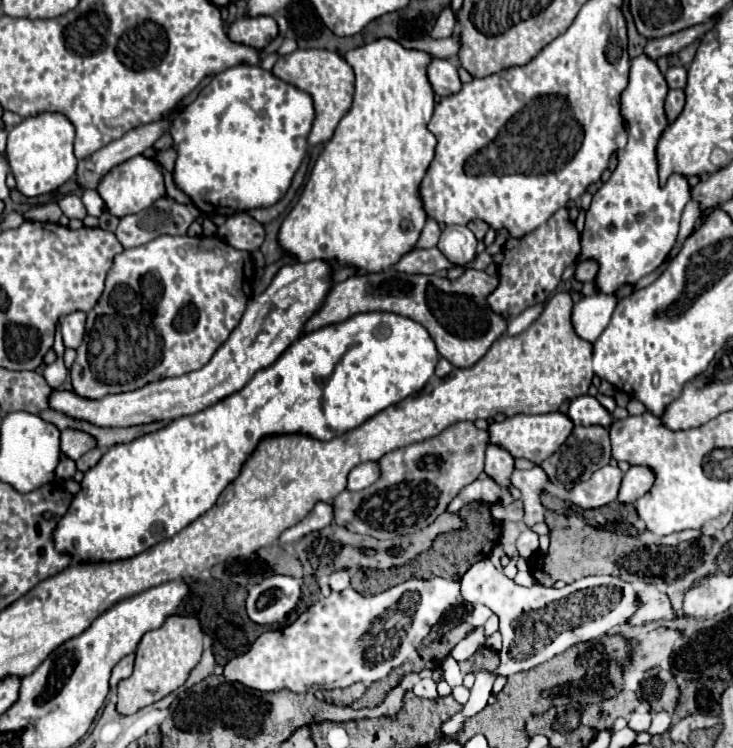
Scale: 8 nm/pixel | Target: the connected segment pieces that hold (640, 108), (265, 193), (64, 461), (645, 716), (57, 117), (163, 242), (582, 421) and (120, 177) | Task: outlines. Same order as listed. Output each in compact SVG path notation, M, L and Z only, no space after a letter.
M647 54L635 56L631 60L629 86L621 94L621 110L629 126L629 142L617 156L619 162L615 172L593 196L581 238L579 258L595 258L599 262L601 268L595 284L603 294L613 294L625 282L635 284L639 278L661 266L677 240L681 212L691 200L687 178L679 178L675 174L665 186L659 186L655 146L659 142L659 134L663 134L669 124L663 110L665 96L667 82L657 62Z
M233 66L211 78L197 98L187 104L171 122L169 134L177 152L173 182L185 192L205 216L233 216L253 208L277 204L291 186L291 180L307 152L307 136L315 118L313 98L273 76L261 66Z
M63 456L57 466L57 478L73 478L73 474L75 474L75 462L71 458Z
M639 706L639 708L629 716L629 722L627 722L627 726L629 726L631 730L635 730L635 732L645 732L645 730L649 728L649 724L651 724L651 714L649 714L649 710L647 710L645 706Z
M45 112L35 118L25 118L9 132L7 158L11 172L17 180L17 190L23 196L33 198L49 194L75 174L77 158L73 154L73 138L75 138L73 124L63 114L57 112Z
M159 236L143 246L137 248L129 248L123 250L121 254L117 254L113 258L113 266L107 274L105 280L105 290L99 298L99 302L95 304L95 308L87 314L87 328L85 328L85 338L81 342L81 346L77 348L77 358L75 364L71 366L69 374L71 374L71 382L73 382L73 390L83 396L83 398L103 398L103 394L119 394L119 392L127 392L127 390L137 390L139 386L145 386L147 382L155 382L159 378L167 378L167 376L181 376L193 370L199 370L201 366L205 366L211 356L215 354L215 350L229 338L231 330L239 324L247 298L251 298L251 270L253 270L253 262L249 252L243 250L235 250L233 246L229 246L225 240L221 240L219 236Z
M589 394L573 398L569 404L569 410L567 410L567 416L575 426L591 426L591 424L611 426L609 412L597 402L597 398L593 398Z
M133 156L129 160L125 160L123 164L115 166L97 186L99 196L105 202L105 208L109 214L123 218L129 214L137 214L141 210L145 210L147 206L151 206L151 202L155 202L157 198L165 196L165 182L163 182L163 174L157 168L157 164L145 156Z

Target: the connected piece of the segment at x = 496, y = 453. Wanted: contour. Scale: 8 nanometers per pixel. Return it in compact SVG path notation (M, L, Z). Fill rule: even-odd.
M499 446L487 448L487 458L485 458L485 474L495 480L499 486L509 486L511 484L511 472L513 472L513 458L505 450L499 450Z

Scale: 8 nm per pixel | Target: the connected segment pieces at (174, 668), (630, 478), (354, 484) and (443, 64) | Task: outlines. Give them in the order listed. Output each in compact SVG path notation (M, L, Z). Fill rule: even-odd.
M175 614L159 630L147 632L137 646L133 674L121 680L117 686L119 694L117 712L123 716L135 714L137 710L175 692L179 686L185 684L191 670L199 664L201 652L203 652L203 632L197 618Z
M631 466L623 476L617 500L621 504L635 502L651 490L653 482L655 482L655 474L651 474L651 470L647 470L645 466Z
M365 462L365 464L359 464L351 470L349 474L349 484L347 484L347 490L363 490L367 486L371 486L373 482L377 482L381 476L381 468L379 468L379 462Z
M433 58L427 66L427 78L433 86L433 92L441 98L447 94L455 94L455 90L461 90L461 80L457 76L457 68L449 60Z

